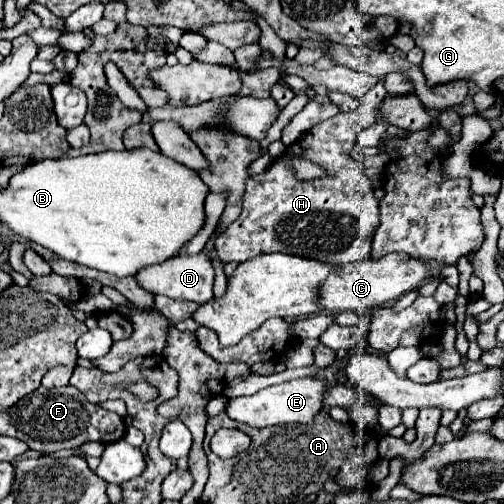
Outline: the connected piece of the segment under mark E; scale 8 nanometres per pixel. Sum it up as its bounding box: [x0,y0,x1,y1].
[226,377,334,427]

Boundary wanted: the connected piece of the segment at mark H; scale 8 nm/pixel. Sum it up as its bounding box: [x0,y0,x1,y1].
[216,79,386,265]

